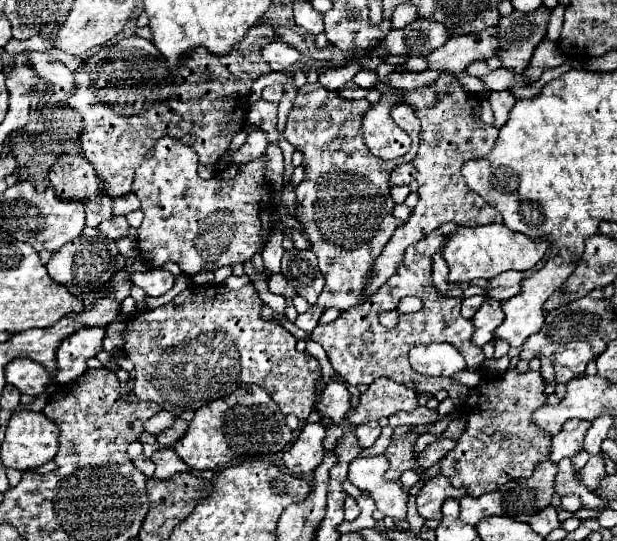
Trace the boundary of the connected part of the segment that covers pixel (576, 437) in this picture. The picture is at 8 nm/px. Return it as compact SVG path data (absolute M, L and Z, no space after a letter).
M569 420L557 436L551 440L551 462L559 462L561 458L573 458L583 448L583 438L591 422L585 420Z

